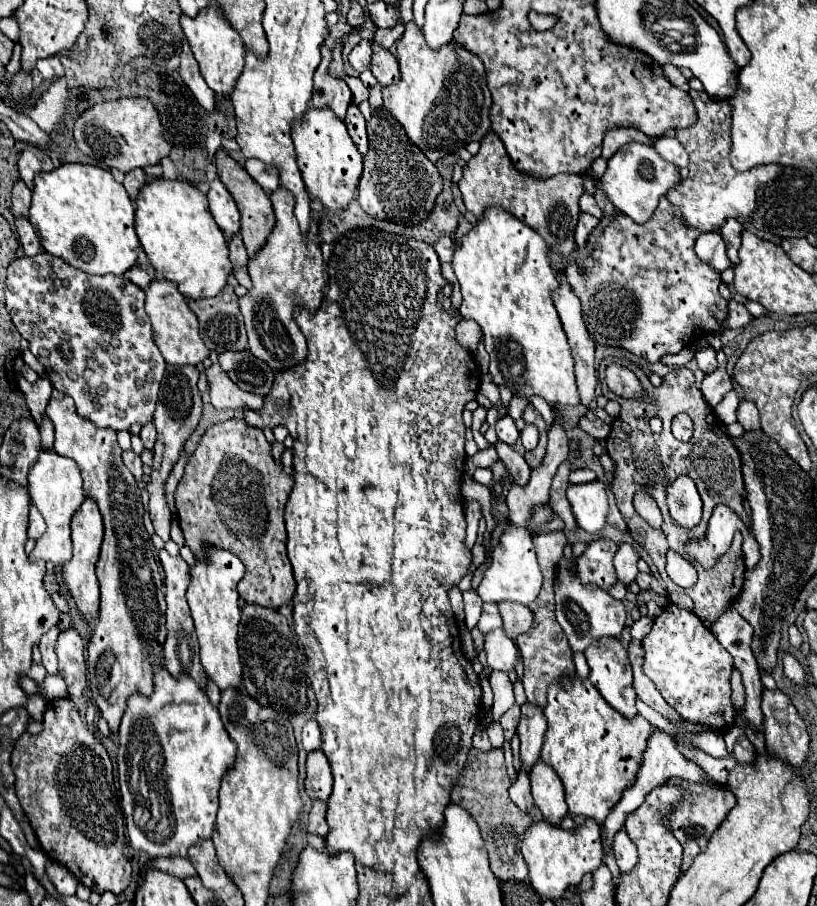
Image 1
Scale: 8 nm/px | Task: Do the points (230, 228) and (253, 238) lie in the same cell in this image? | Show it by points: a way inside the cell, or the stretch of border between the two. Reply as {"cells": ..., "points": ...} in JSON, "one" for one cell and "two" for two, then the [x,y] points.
{"cells":"two","points":[[214,175],[219,176],[219,179],[225,184],[227,191],[229,191],[233,201],[236,203],[240,213],[240,234]]}

